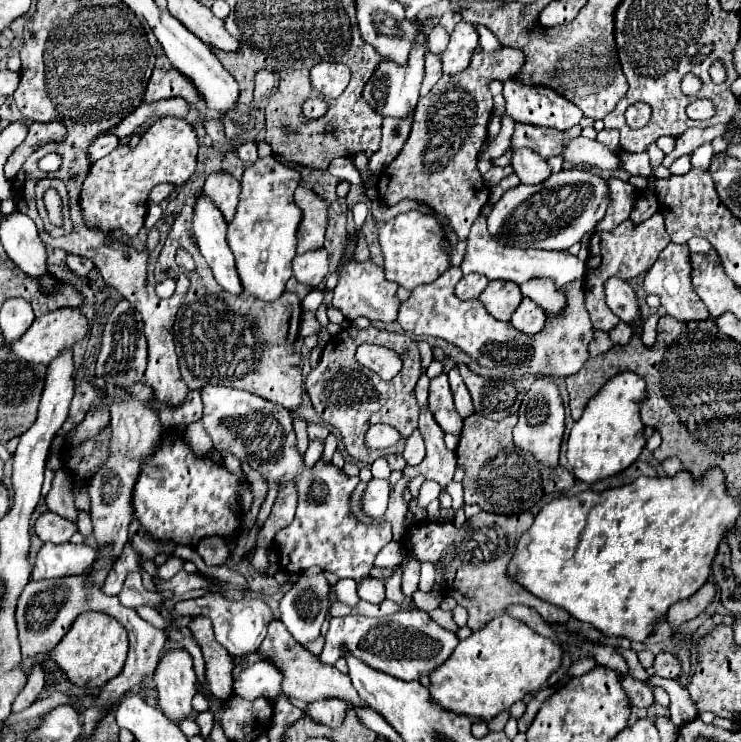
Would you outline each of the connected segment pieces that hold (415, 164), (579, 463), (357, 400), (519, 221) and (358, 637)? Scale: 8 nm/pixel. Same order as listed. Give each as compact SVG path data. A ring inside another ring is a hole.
M502 47L496 53L474 53L472 63L458 75L442 75L426 97L420 97L414 111L412 131L400 155L380 173L380 199L392 207L402 199L426 203L450 221L458 241L468 237L470 227L488 203L488 187L476 169L478 153L486 143L486 129L492 117L492 93L488 81L506 81L524 65L524 53Z
M624 371L612 377L602 391L588 401L582 417L574 423L568 437L568 463L578 481L594 485L600 479L618 475L634 463L644 445L644 423L640 421L640 401L646 399L646 385L640 375Z
M344 327L338 335L330 337L330 341L326 343L326 347L322 351L318 367L306 375L304 385L306 385L306 393L310 395L310 401L316 409L316 413L320 415L320 405L322 405L322 409L324 409L322 419L340 431L342 443L348 451L348 455L364 465L370 465L372 461L376 461L378 457L386 457L388 453L402 453L404 439L408 439L412 435L412 431L418 427L420 407L416 403L416 397L412 395L418 377L420 377L420 353L418 353L416 343L408 335L378 331L374 327L368 327L368 329ZM362 343L374 343L374 345L392 349L402 359L400 373L390 381L382 381L374 371L362 367L354 357L358 345L362 345ZM376 423L394 427L402 437L402 441L398 441L398 445L394 445L392 449L386 449L384 455L370 455L368 447L364 445L368 427L376 425Z
M584 169L552 173L546 183L518 185L506 191L488 217L488 231L512 247L564 251L594 231L610 205L606 179Z
M404 611L388 617L336 617L330 619L326 643L318 659L324 665L334 665L344 653L358 657L368 667L398 677L402 681L418 679L420 673L430 673L442 665L458 645L458 637L452 631L436 625L426 611Z

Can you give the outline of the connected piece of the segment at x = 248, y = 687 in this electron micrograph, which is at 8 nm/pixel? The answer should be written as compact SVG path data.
M260 659L238 675L238 679L232 683L232 695L242 699L276 697L280 693L280 683L282 673L270 661Z

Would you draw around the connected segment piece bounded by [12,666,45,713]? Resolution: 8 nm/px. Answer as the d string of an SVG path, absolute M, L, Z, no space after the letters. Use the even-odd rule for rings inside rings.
M36 666L27 678L24 689L17 695L12 705L12 713L18 713L29 707L38 697L42 697L45 679L42 668Z

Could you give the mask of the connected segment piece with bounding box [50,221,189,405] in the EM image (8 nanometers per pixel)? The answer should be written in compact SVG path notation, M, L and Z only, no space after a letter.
M72 221L72 235L64 235L60 239L52 239L54 247L64 249L66 253L74 253L74 255L82 255L94 261L94 265L98 267L98 271L102 273L104 281L118 289L120 295L124 299L128 299L132 303L132 307L136 311L140 311L142 321L144 321L144 335L148 339L148 367L146 367L146 383L150 387L154 387L154 397L160 403L166 405L180 405L186 395L188 395L188 387L186 383L182 383L180 379L180 371L178 371L178 357L174 351L174 339L172 339L172 323L174 317L183 304L189 290L189 279L185 274L180 273L175 277L176 287L173 295L167 299L160 299L154 291L154 285L148 283L146 279L147 261L150 253L156 247L159 241L158 228L151 229L152 241L149 242L146 251L136 251L124 243L118 241L108 241L108 235L100 233L100 231L92 231L84 225L84 221Z

